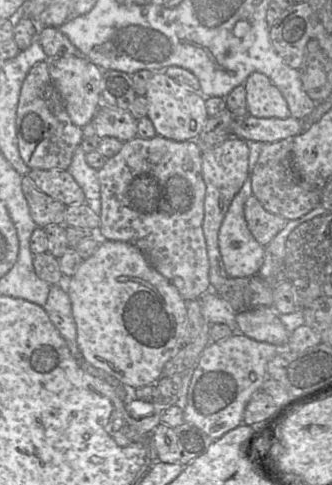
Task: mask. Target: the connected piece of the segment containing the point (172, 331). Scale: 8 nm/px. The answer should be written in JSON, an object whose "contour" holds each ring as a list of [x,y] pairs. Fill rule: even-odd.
{"contour":[[[102,240],[95,252],[84,259],[76,273],[69,278],[67,291],[72,313],[76,323],[77,344],[82,356],[93,366],[100,368],[118,379],[126,387],[138,388],[155,384],[162,377],[163,368],[185,343],[185,329],[187,322],[186,301],[181,297],[177,288],[163,275],[157,272],[149,263],[146,256],[135,246],[121,241]]]}

